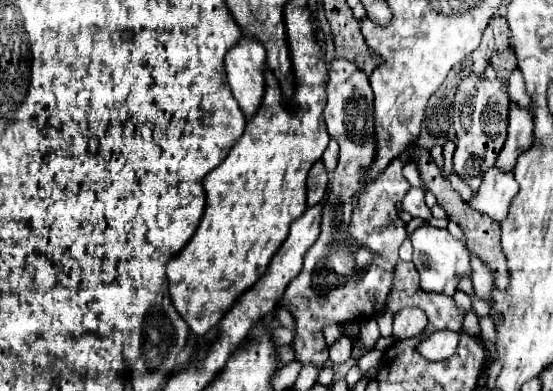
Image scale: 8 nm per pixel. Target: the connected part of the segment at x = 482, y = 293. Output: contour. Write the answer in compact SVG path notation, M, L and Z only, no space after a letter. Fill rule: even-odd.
M472 255L472 271L476 271L476 273L472 273L472 281L474 281L474 291L476 291L476 295L478 295L480 299L484 299L486 303L490 303L490 287L492 287L492 283L494 283L490 267L488 267L484 261L480 261L478 257Z

